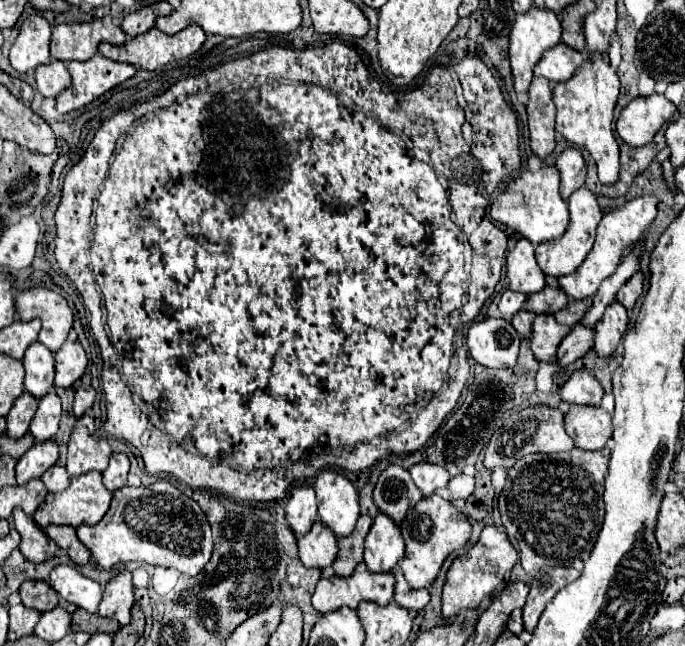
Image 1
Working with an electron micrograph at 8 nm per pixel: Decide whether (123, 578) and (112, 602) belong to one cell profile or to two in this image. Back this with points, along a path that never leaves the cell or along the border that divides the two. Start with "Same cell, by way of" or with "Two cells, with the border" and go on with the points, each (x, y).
Same cell, by way of (116, 590)

